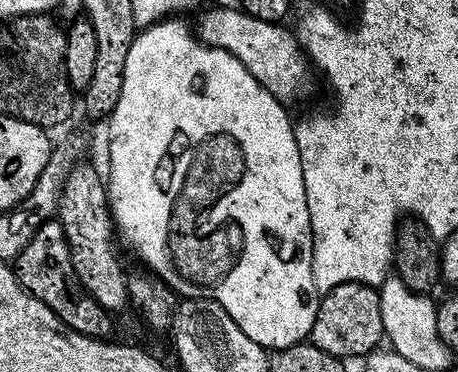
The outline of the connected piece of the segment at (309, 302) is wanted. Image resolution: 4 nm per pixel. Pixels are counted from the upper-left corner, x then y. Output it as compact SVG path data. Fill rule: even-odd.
M163 20L156 22L152 26L145 27L141 32L135 33L132 48L128 48L128 60L124 64L124 88L120 88L120 100L116 100L116 108L110 113L108 125L110 125L110 178L108 174L108 205L110 208L110 216L114 219L114 228L119 239L122 238L138 253L138 258L143 267L150 273L160 276L160 280L164 280L170 285L170 289L175 295L187 298L207 298L215 301L228 312L228 316L232 318L243 330L244 335L251 337L256 344L265 347L267 351L273 352L283 350L289 346L294 346L298 342L307 341L312 332L312 324L316 324L316 312L320 301L320 291L316 288L316 284L312 280L312 228L310 227L310 217L308 216L308 200L304 196L304 172L300 164L300 148L296 148L296 136L294 135L294 122L292 118L286 115L287 107L259 84L252 76L252 72L248 72L248 68L244 68L244 64L240 64L240 60L236 56L232 56L228 52L224 52L215 46L207 46L193 29L190 30L182 22L174 22L175 20Z

